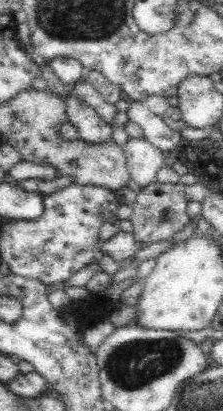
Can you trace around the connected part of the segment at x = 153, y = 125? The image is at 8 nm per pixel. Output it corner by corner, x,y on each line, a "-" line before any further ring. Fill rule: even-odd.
143,100
132,101
126,114
128,121
135,122
141,128
144,139
165,155
183,142
179,133
171,130
163,117
151,112

